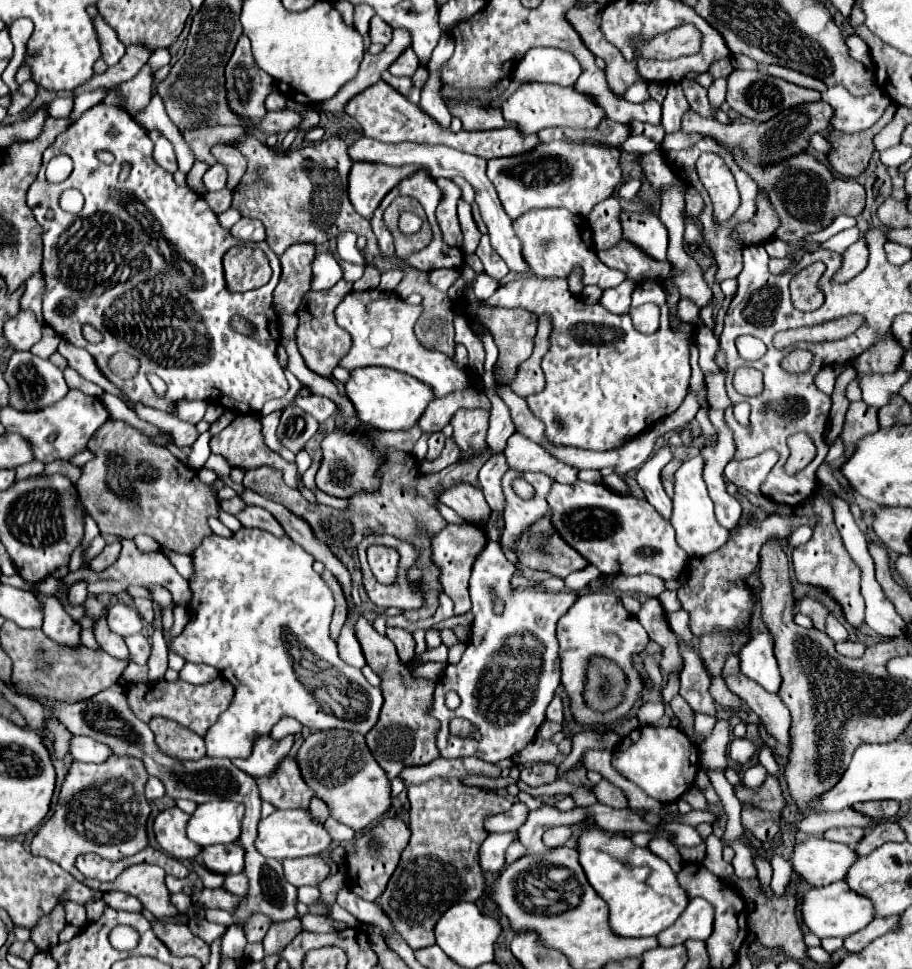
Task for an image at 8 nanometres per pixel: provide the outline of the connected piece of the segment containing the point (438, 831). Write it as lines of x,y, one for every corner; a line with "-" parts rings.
434,778
430,782
424,782
422,786
410,786
408,800
410,800
412,838
404,848
400,864
394,870
386,890
380,894
376,902
382,906
382,910
386,910
386,916
394,922
394,926
398,926
398,934
402,934
408,946
412,950
420,950
434,944
434,922
438,922
438,918
454,902
476,902
484,894
486,890
484,872
478,866
478,850
488,836
488,832
484,830
484,820
490,814
510,810
514,802
500,794
466,786
458,778

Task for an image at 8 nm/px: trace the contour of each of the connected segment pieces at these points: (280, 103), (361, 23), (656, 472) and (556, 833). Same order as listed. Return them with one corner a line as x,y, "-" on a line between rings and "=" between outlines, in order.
274,90
272,94
268,94
268,98
266,98
266,110
284,110
284,108
286,108
286,98
278,90
=
366,4
362,6
356,6
356,12
354,12
354,28
362,34
364,38
364,50
370,48
370,36
368,36
368,24
370,24
370,18
374,16
374,10
=
662,446
660,450
656,450
638,470
636,474
636,482
640,484
640,488
646,494
646,500
666,518
670,520
672,514
672,498
664,492
662,480
660,480
660,472
662,468
672,460
672,448
670,446
=
554,826
554,828
548,828
544,832
542,840
548,848
558,848
558,846
564,846
570,840
570,834
572,834
570,826

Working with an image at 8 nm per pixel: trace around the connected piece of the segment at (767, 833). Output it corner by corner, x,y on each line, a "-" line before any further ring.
768,776
758,790
750,790
742,784
734,786
738,800
742,802
742,826
760,842
772,840
778,832
778,820
786,806
780,784

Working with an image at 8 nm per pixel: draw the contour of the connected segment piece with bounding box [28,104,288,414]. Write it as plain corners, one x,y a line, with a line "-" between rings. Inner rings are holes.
96,104
94,108
86,110
86,114
82,114
82,118
78,118
78,122
74,122
64,134
60,134
56,142
44,152
38,178
28,190
28,208
44,228
42,272
46,278
46,290
44,290
42,310
46,324
52,326
64,340
72,342
78,348
88,350
106,378
114,376
108,366
108,360
116,352
126,350
138,356
140,372
136,374
136,378
112,380
124,390
124,394
130,400
164,410
168,414
174,412
174,402
180,398
206,400
222,404
222,408
230,412
236,410
238,414
254,414
260,412
268,400
282,398
288,392
288,380
276,358
280,330
278,330
278,316
274,314
272,306
272,292
278,286
278,276
282,274
278,256
270,250
266,242
248,244
248,246
260,246
266,252
266,256
272,262
274,274
270,282
258,290
250,290
244,294
230,292
224,280
222,256
226,254
226,250
242,242
236,240
230,234
230,230
220,226
216,214
210,210
210,206
206,206
206,200
200,194
196,194
192,188
180,188
174,182
172,174
160,168
152,160
152,140
148,138
146,130
140,128
140,124
126,110
118,106
-
100,148
114,148
114,162
110,166
102,166
98,162
96,150
-
58,154
70,156
74,162
74,170
64,182
48,184
44,172
48,162
-
124,162
128,162
132,168
126,182
120,182
118,174
-
66,188
78,188
84,194
86,204
80,214
70,214
60,210
58,198
-
236,314
246,318
250,324
254,324
256,332
252,336
242,336
232,330
230,318
-
84,324
92,324
96,330
100,330
104,340
100,344
86,342
80,332
-
186,344
204,344
202,348
206,348
208,352
200,352
198,356
194,356
190,366
186,366
-
148,374
156,374
166,382
166,394
162,398
154,394
146,378

